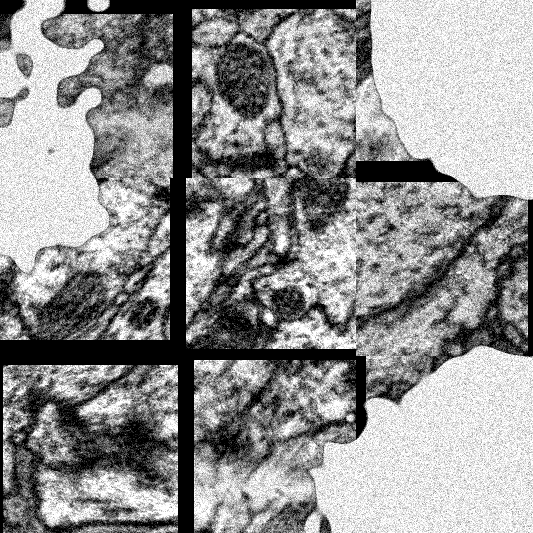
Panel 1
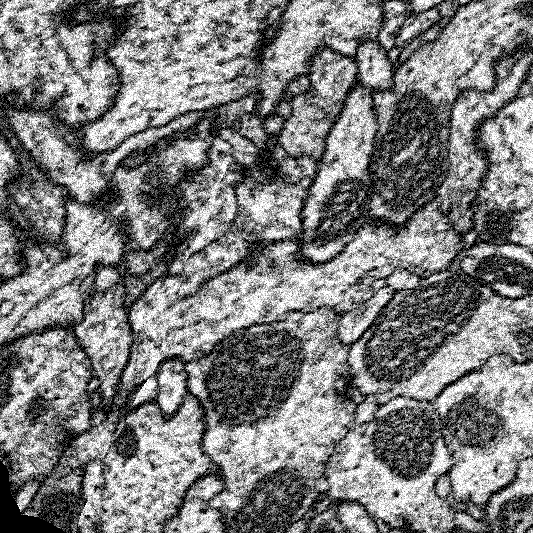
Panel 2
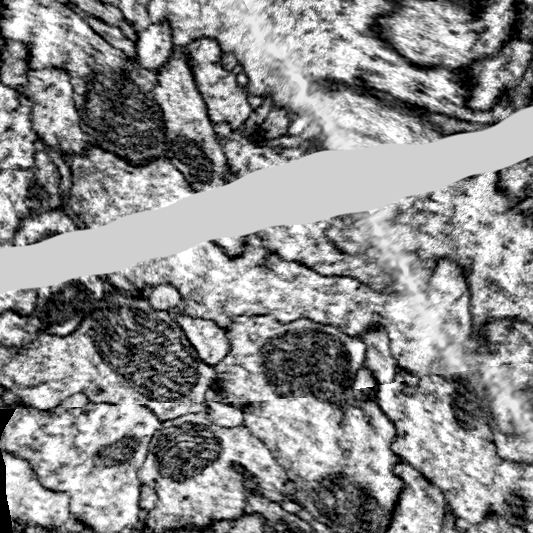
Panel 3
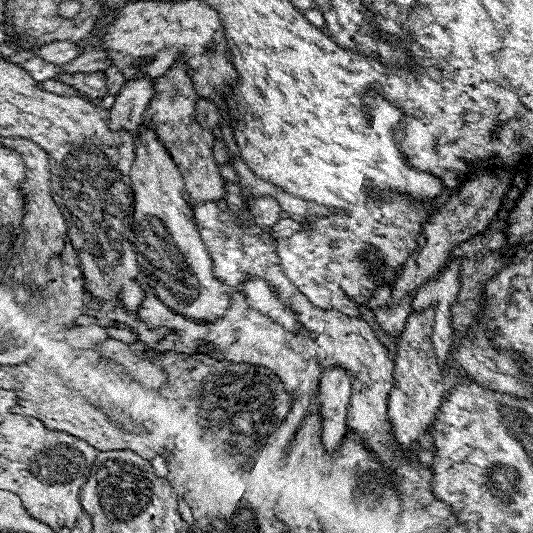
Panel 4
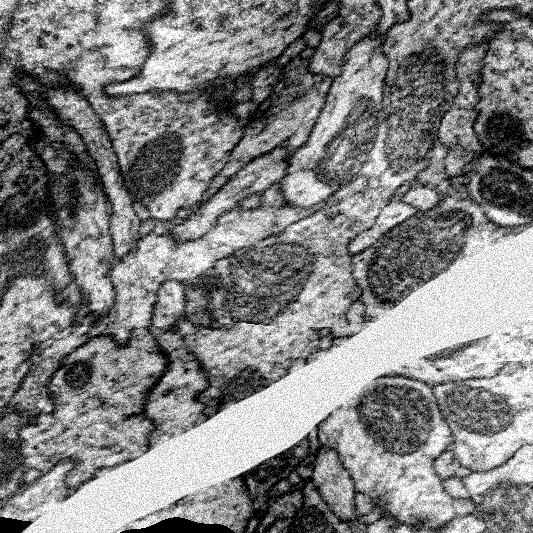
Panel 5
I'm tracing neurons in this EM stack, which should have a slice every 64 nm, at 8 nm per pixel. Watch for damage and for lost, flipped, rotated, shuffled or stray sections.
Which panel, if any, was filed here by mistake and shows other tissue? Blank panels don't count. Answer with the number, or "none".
none

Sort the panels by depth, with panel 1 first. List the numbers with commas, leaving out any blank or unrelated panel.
1, 3, 2, 4, 5

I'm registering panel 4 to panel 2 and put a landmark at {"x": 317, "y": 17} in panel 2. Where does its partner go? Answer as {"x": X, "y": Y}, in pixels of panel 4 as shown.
{"x": 192, "y": 26}

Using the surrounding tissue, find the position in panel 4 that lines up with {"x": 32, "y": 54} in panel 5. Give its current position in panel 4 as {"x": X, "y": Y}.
{"x": 506, "y": 152}

